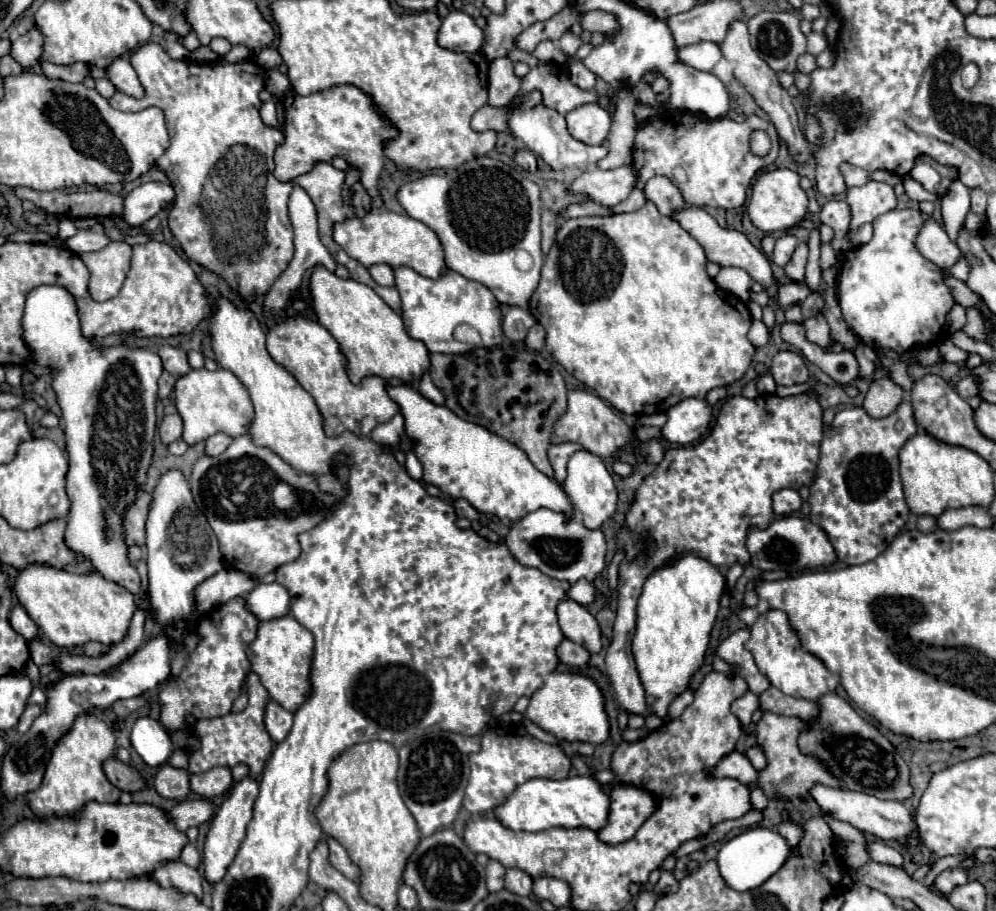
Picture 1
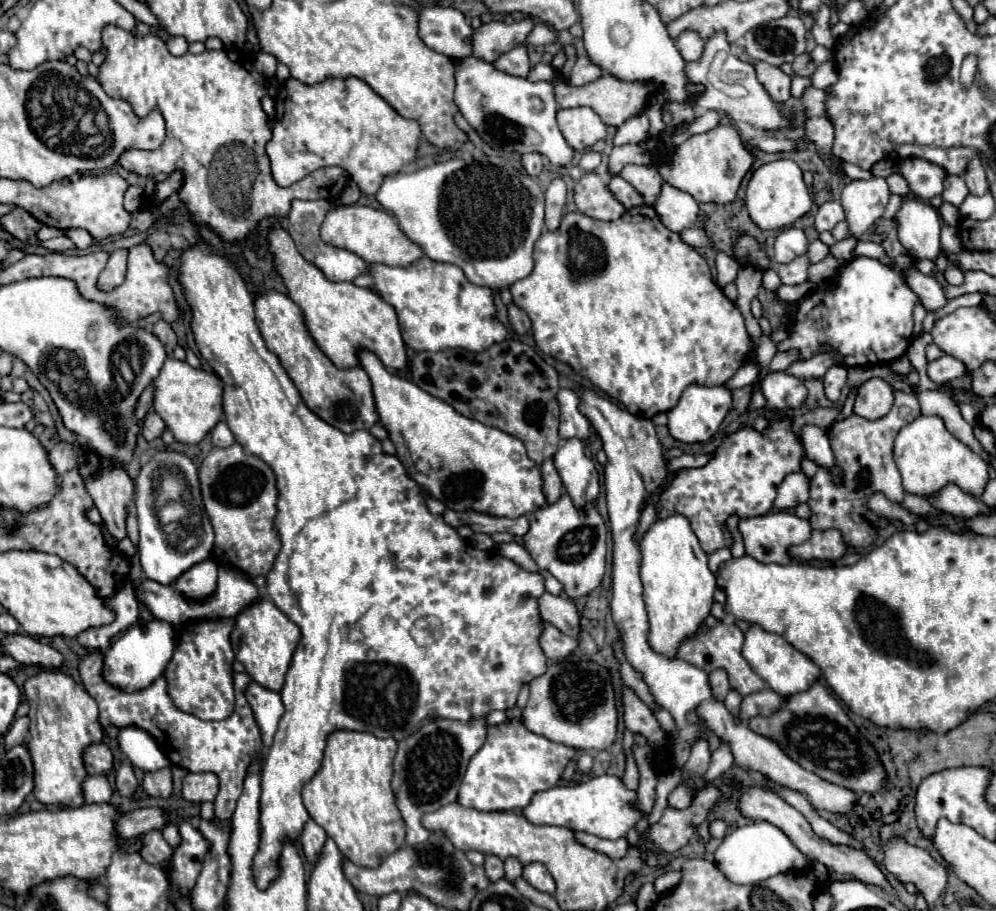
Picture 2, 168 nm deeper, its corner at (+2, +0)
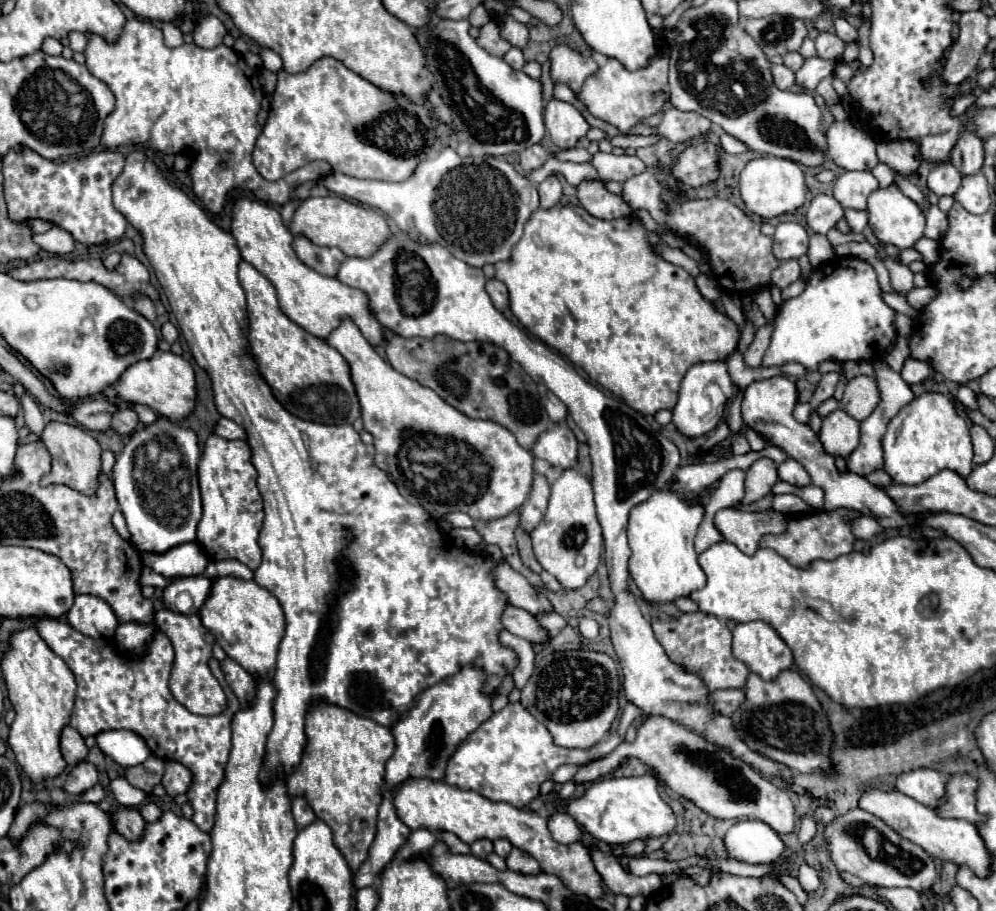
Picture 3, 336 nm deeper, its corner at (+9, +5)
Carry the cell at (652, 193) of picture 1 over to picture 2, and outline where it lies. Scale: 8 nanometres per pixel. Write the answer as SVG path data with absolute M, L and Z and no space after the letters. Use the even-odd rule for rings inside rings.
M627 164L621 168L621 172L611 174L611 176L621 176L629 184L633 184L641 196L645 198L647 204L653 204L655 198L659 196L661 190L661 174L657 172L655 166L637 166L637 164Z

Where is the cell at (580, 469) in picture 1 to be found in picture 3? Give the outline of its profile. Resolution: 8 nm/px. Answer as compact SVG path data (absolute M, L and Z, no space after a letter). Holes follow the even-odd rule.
M566 423L552 425L540 435L532 453L562 471L578 465L578 441Z

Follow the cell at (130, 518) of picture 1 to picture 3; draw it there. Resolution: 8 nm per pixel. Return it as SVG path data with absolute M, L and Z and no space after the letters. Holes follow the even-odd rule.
M48 423L42 431L42 441L52 455L52 471L48 475L50 483L64 483L84 495L96 495L102 471L102 447L98 445L98 441L82 429L66 423Z

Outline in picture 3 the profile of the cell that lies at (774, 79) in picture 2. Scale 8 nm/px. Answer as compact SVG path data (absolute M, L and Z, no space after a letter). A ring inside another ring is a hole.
M770 65L770 71L778 89L790 89L794 85L794 71L790 71L786 65Z

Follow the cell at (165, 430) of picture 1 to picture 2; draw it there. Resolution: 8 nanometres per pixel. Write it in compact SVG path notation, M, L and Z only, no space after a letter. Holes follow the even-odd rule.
M151 408L143 420L143 426L141 426L141 436L145 440L155 440L161 436L161 432L165 430L165 422L157 416L157 412Z

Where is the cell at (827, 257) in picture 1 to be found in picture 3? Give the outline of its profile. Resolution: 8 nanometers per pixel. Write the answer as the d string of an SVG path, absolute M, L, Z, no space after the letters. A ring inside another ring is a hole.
M844 171L834 181L834 199L844 209L868 211L868 197L878 189L878 179L870 171Z

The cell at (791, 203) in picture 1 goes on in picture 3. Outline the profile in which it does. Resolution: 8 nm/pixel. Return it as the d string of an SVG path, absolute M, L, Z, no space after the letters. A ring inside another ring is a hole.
M758 157L748 161L740 173L740 195L748 211L762 219L772 219L784 213L792 213L806 201L804 173L798 163L782 157Z

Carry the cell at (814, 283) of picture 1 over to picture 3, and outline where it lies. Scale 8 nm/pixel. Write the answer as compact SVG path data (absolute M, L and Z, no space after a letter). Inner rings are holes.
M814 233L814 235L810 237L808 257L810 257L810 263L812 263L814 269L818 269L818 267L822 267L824 263L828 263L828 261L834 259L834 251L832 251L832 245L828 243L826 235Z

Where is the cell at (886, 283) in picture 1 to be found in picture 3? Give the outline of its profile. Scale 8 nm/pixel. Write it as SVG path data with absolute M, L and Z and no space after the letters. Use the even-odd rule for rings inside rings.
M836 257L824 267L816 269L808 281L806 289L798 295L788 299L776 313L776 329L770 339L770 347L764 353L764 367L770 365L784 365L790 361L796 361L804 365L808 371L814 371L820 361L868 361L876 363L882 361L894 339L898 337L896 333L896 311L888 307L882 299L882 289L878 285L878 275L874 267L862 259L856 257Z

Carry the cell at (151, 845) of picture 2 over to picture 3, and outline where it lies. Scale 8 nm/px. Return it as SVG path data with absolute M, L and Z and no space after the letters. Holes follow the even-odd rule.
M120 809L114 813L114 827L128 841L138 841L144 835L146 821L138 809Z

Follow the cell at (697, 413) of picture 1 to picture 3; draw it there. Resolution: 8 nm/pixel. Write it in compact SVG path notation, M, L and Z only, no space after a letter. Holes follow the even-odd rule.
M698 363L688 369L682 379L678 403L672 411L672 423L684 437L702 437L722 421L728 399L732 397L732 379L726 363Z

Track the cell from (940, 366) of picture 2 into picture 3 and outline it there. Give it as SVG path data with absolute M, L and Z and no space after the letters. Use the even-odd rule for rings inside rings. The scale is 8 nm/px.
M908 357L900 375L902 379L908 383L908 385L914 385L914 383L922 383L924 379L928 379L930 375L934 373L934 367L930 361L920 361L920 359L914 359L914 357Z

